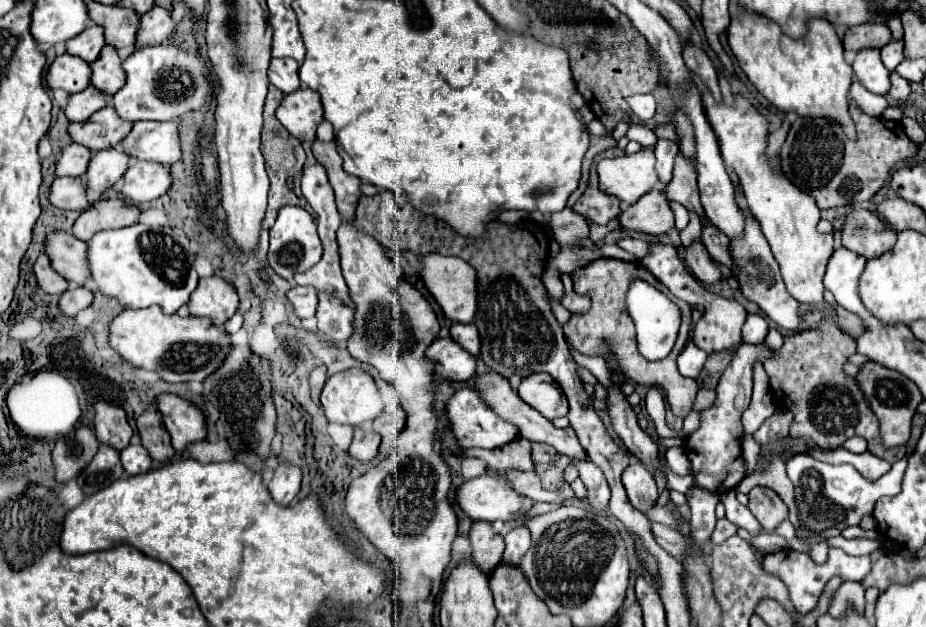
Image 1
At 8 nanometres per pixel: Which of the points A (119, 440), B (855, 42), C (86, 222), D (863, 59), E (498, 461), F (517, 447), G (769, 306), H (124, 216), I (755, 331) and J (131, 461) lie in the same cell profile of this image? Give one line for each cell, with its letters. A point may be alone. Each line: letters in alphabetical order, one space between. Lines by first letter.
A
B
C H
D
E F
G
I
J

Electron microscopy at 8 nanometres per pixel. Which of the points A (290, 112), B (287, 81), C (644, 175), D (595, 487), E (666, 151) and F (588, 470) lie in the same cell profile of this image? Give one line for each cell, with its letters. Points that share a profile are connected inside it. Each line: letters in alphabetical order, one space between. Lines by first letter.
A
B
C
D F
E

